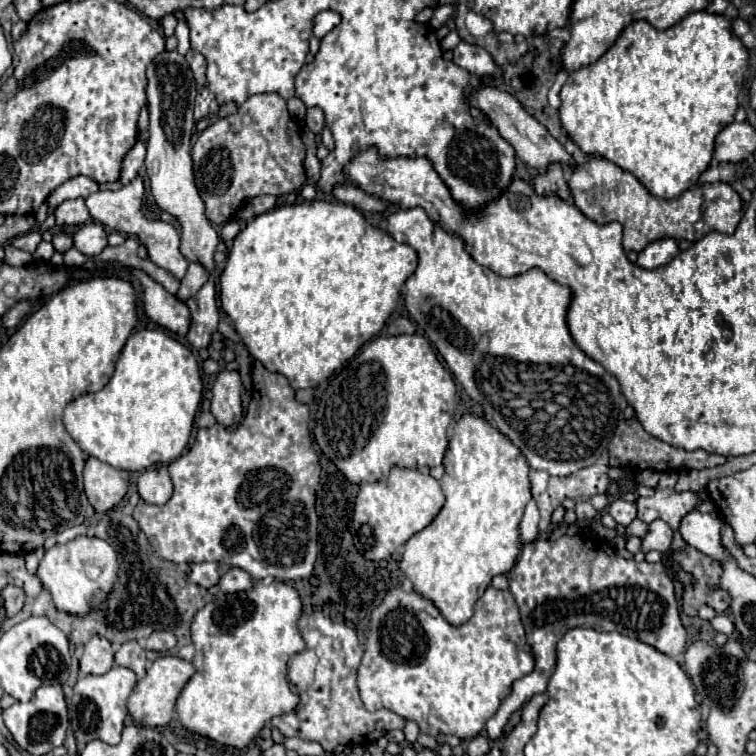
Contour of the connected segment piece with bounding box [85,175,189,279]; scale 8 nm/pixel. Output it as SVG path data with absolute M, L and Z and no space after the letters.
M137 175L129 185L121 187L119 191L97 191L91 193L85 199L85 205L91 213L91 217L99 223L103 223L105 227L111 227L115 231L127 233L127 235L137 235L139 241L147 247L149 257L155 265L167 269L169 273L173 273L177 279L181 279L187 271L187 259L181 255L179 251L179 231L175 231L175 227L171 223L163 223L163 221L151 221L143 215L143 181L141 175Z

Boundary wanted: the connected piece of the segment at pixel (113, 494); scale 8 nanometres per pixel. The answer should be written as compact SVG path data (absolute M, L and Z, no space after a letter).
M95 457L87 459L83 479L85 495L97 513L113 509L127 493L127 481L121 477L121 471Z

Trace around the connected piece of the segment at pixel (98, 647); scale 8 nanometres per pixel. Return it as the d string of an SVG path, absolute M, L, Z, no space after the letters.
M93 637L83 647L83 657L79 661L79 671L83 675L103 675L113 667L111 643L103 637Z

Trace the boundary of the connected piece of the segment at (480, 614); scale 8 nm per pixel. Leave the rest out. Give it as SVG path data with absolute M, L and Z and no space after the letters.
M403 587L391 589L383 603L371 613L371 635L365 643L365 655L357 671L357 683L361 701L369 711L389 709L407 721L415 721L421 733L455 735L463 741L481 733L487 719L495 715L501 701L511 693L513 681L533 671L533 655L525 641L525 631L519 619L519 609L509 591L497 591L489 587L473 607L473 617L461 625L451 627L437 607L415 591L403 591Z

